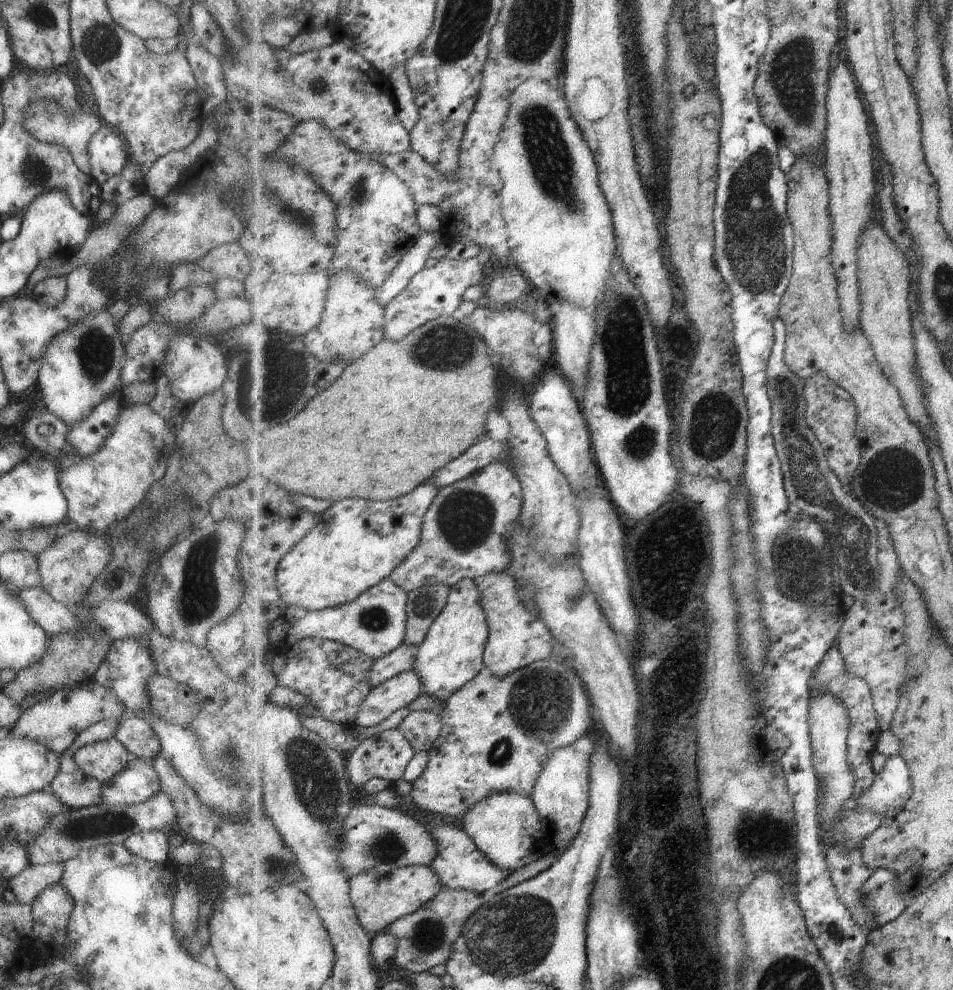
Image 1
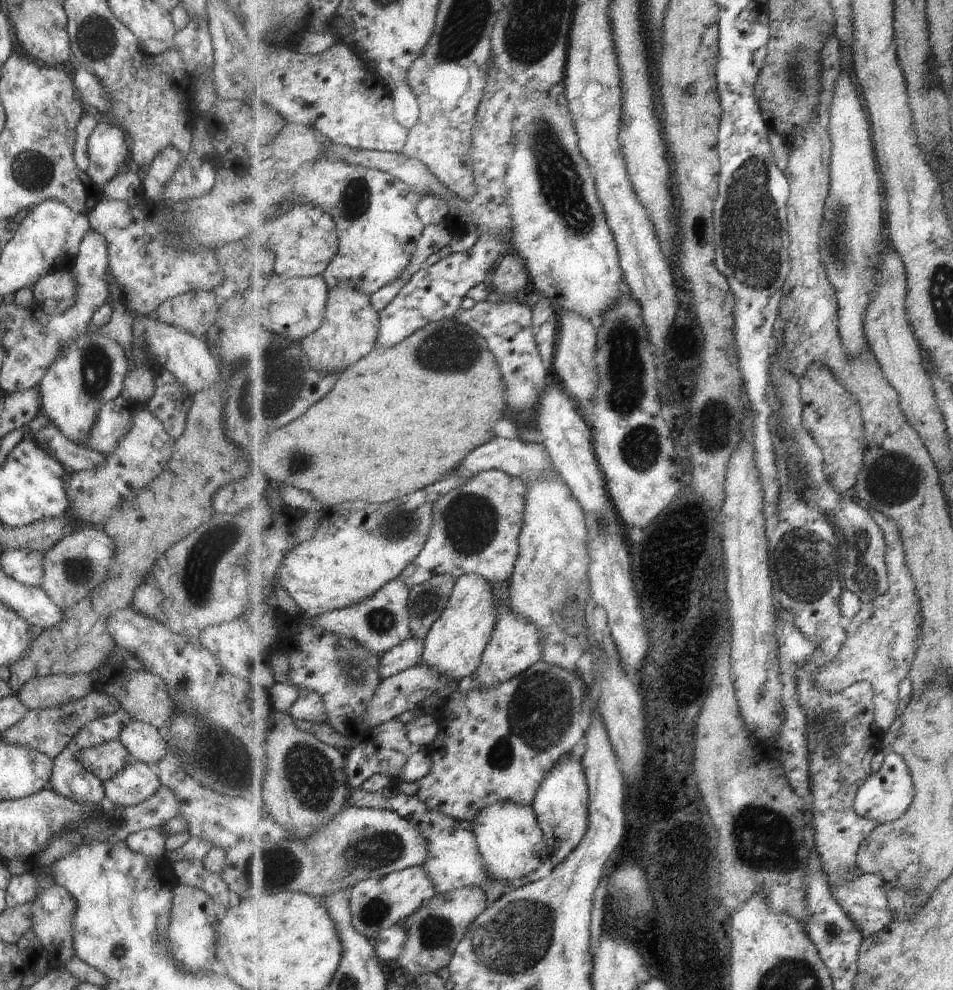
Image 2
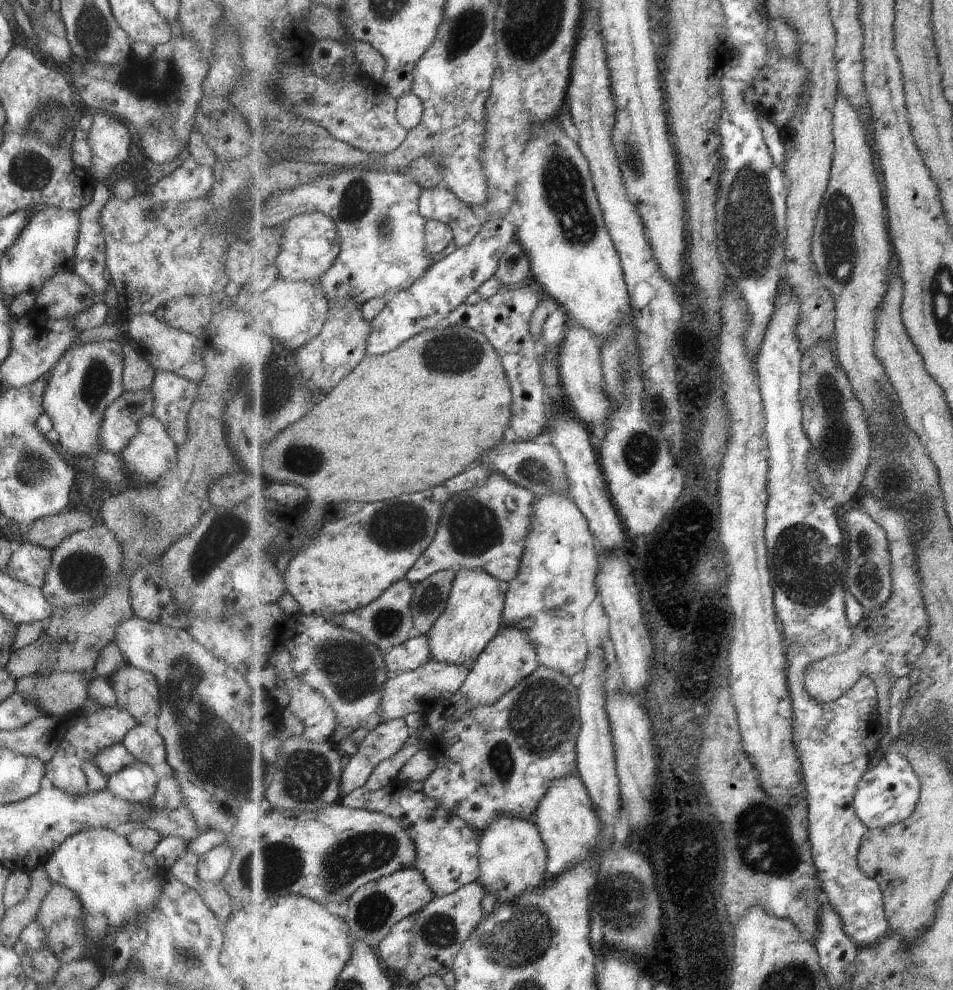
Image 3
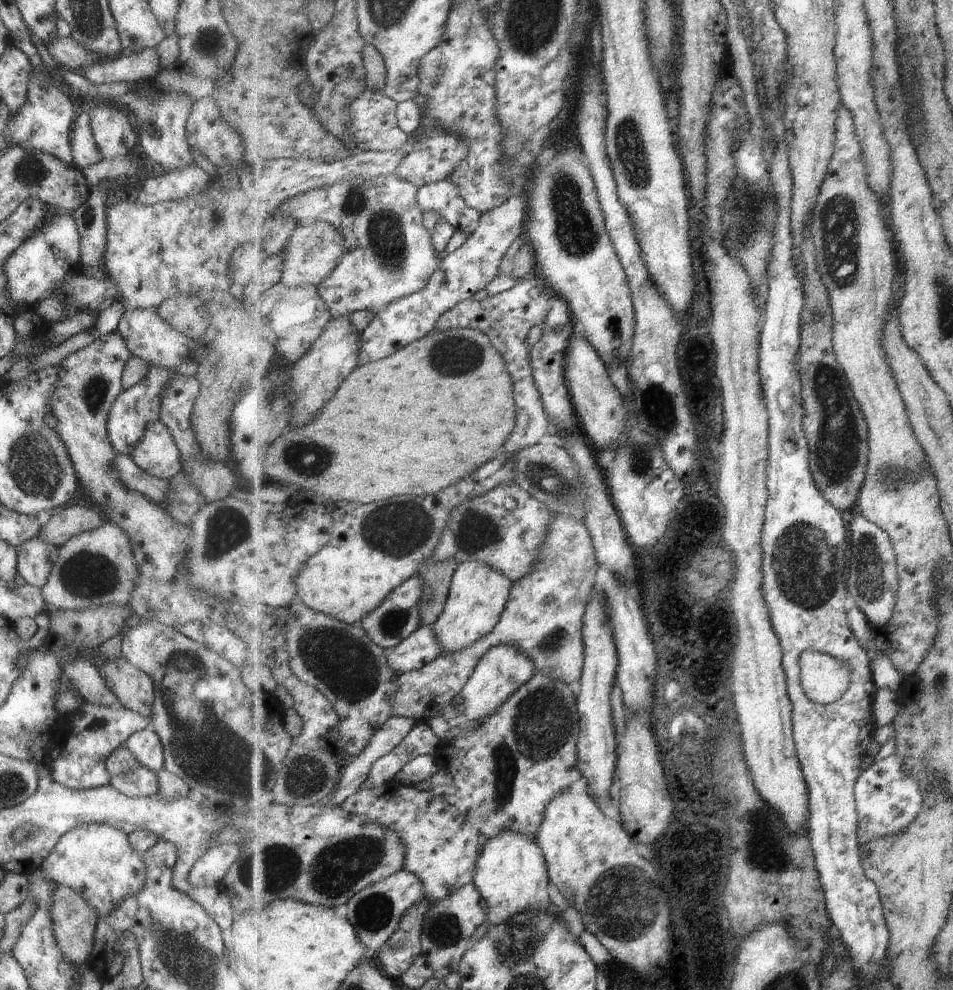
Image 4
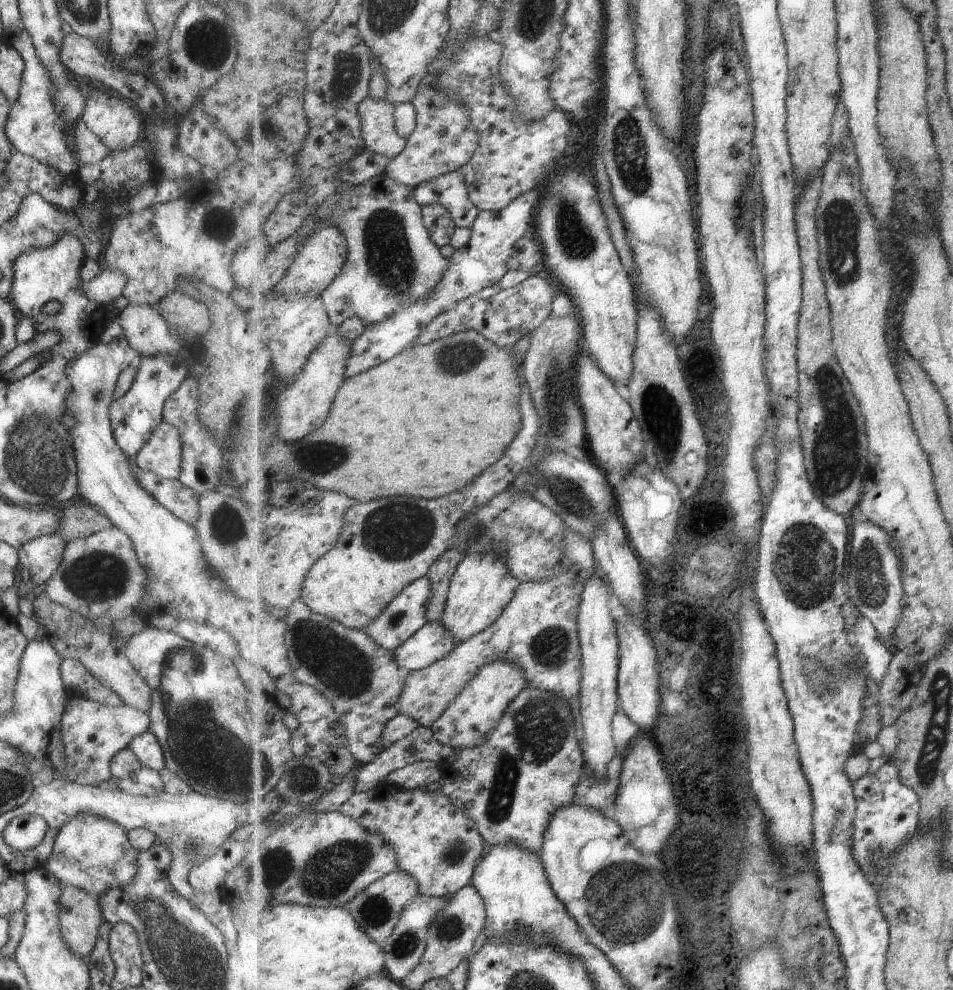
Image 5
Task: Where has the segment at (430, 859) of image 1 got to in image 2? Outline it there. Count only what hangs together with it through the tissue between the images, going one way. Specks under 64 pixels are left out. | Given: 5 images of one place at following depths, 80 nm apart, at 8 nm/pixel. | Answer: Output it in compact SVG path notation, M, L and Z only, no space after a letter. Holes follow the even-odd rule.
M169 754L159 759L153 768L160 784L174 792L178 814L186 820L187 834L191 837L199 835L212 842L212 846L219 846L225 851L225 866L220 877L234 900L276 895L285 891L307 893L317 898L328 897L343 889L352 890L361 880L382 879L395 871L422 866L426 859L426 840L415 830L414 825L396 812L347 805L327 822L315 827L310 835L300 837L271 814L267 803L256 791L250 792L249 796L246 793L217 794L197 784L179 764L174 763Z

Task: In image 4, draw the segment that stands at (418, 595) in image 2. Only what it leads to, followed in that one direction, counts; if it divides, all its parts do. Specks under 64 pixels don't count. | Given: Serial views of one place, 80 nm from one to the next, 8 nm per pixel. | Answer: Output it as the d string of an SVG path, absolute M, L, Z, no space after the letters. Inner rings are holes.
M455 559L433 563L422 574L423 596L420 601L422 625L434 625L443 610L450 594L450 586L459 562Z

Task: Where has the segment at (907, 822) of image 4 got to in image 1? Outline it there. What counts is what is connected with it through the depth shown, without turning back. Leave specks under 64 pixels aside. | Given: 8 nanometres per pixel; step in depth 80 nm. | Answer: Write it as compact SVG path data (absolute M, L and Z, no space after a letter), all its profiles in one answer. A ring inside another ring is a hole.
M901 755L891 756L886 759L871 788L857 798L856 810L860 813L873 811L883 814L885 820L885 816L895 816L895 810L902 810L913 793L909 765Z

